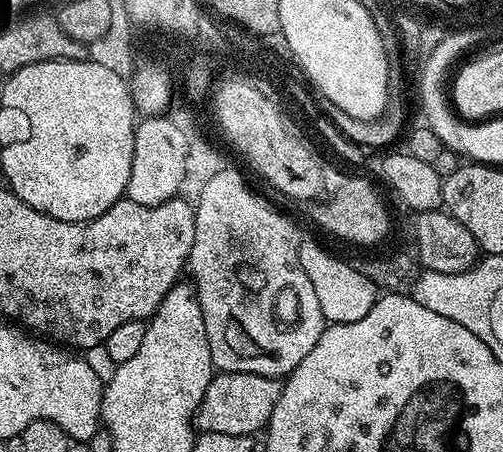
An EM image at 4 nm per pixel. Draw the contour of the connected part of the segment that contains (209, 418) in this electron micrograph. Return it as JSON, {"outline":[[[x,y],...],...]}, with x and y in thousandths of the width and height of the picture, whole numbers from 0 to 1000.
{"outline":[[[443,821],[427,827],[414,861],[406,861],[406,878],[394,898],[392,951],[402,958],[511,965],[535,936],[541,905],[549,905],[549,887],[557,887],[561,850],[561,838],[483,821]]]}

